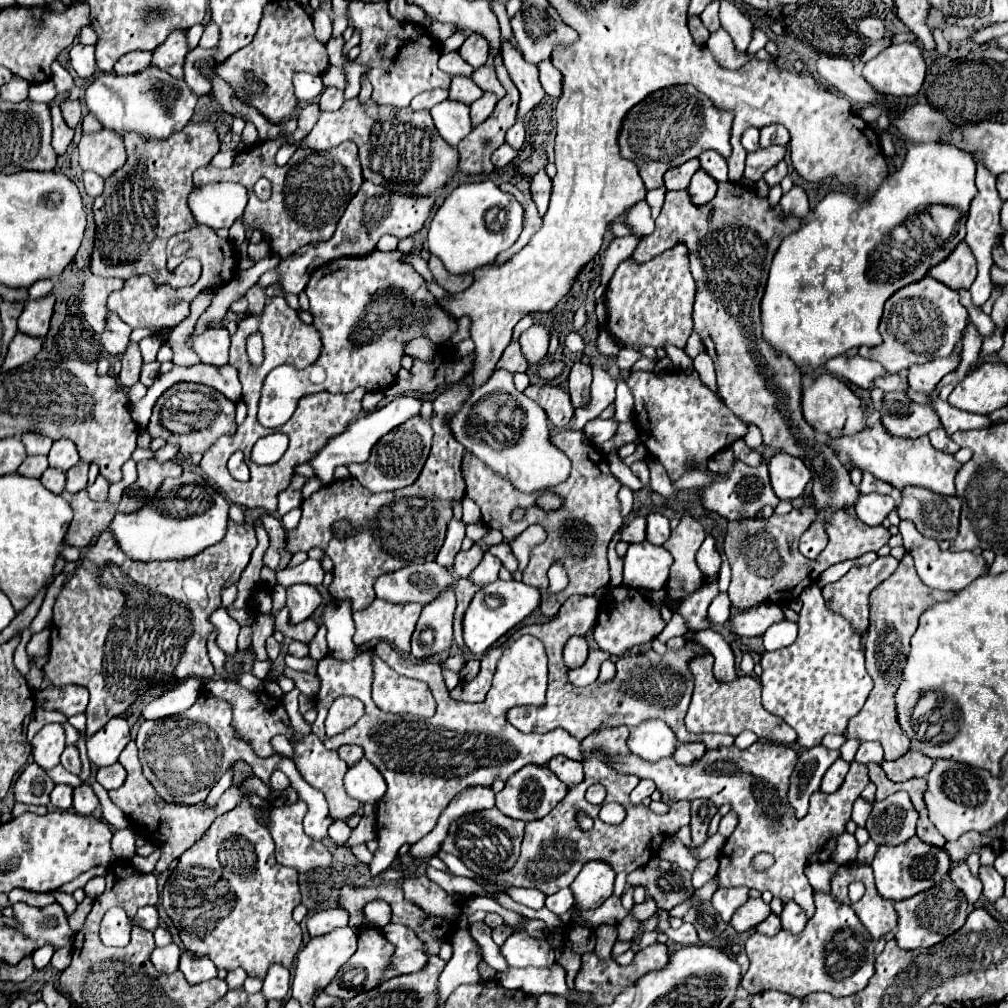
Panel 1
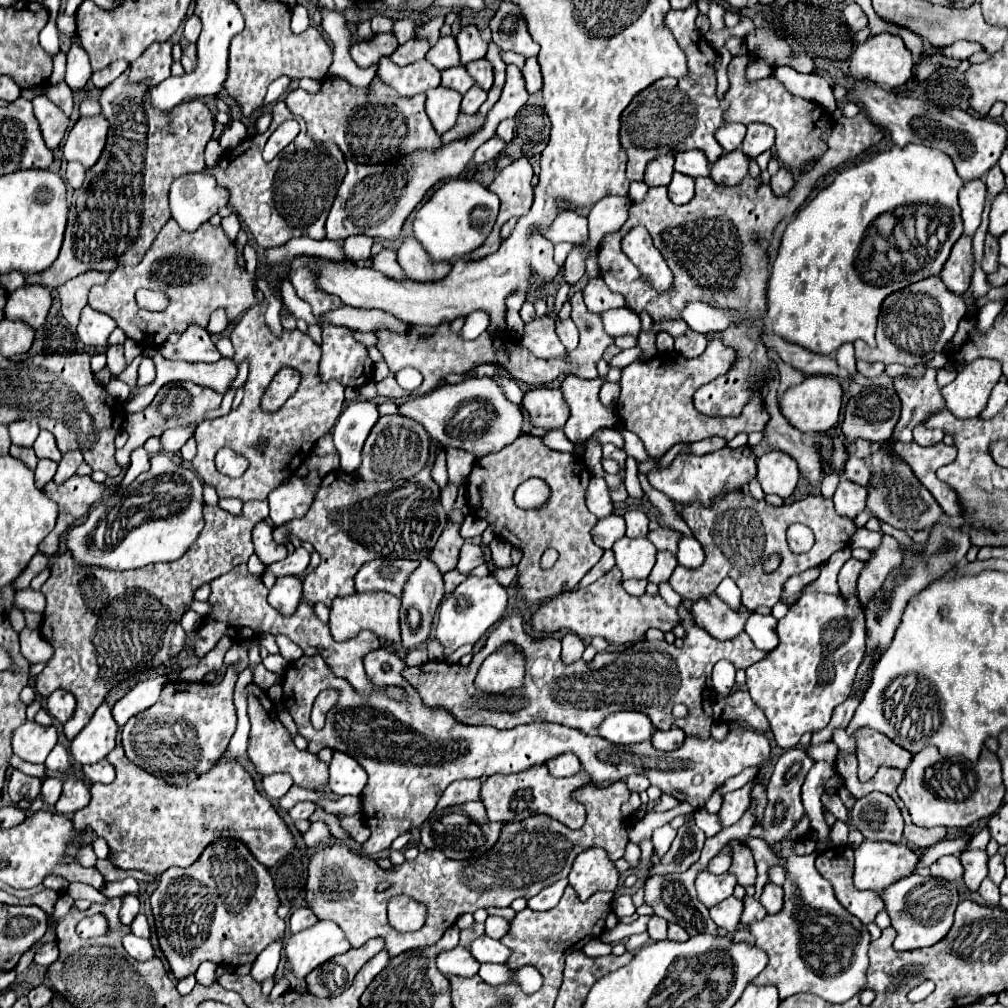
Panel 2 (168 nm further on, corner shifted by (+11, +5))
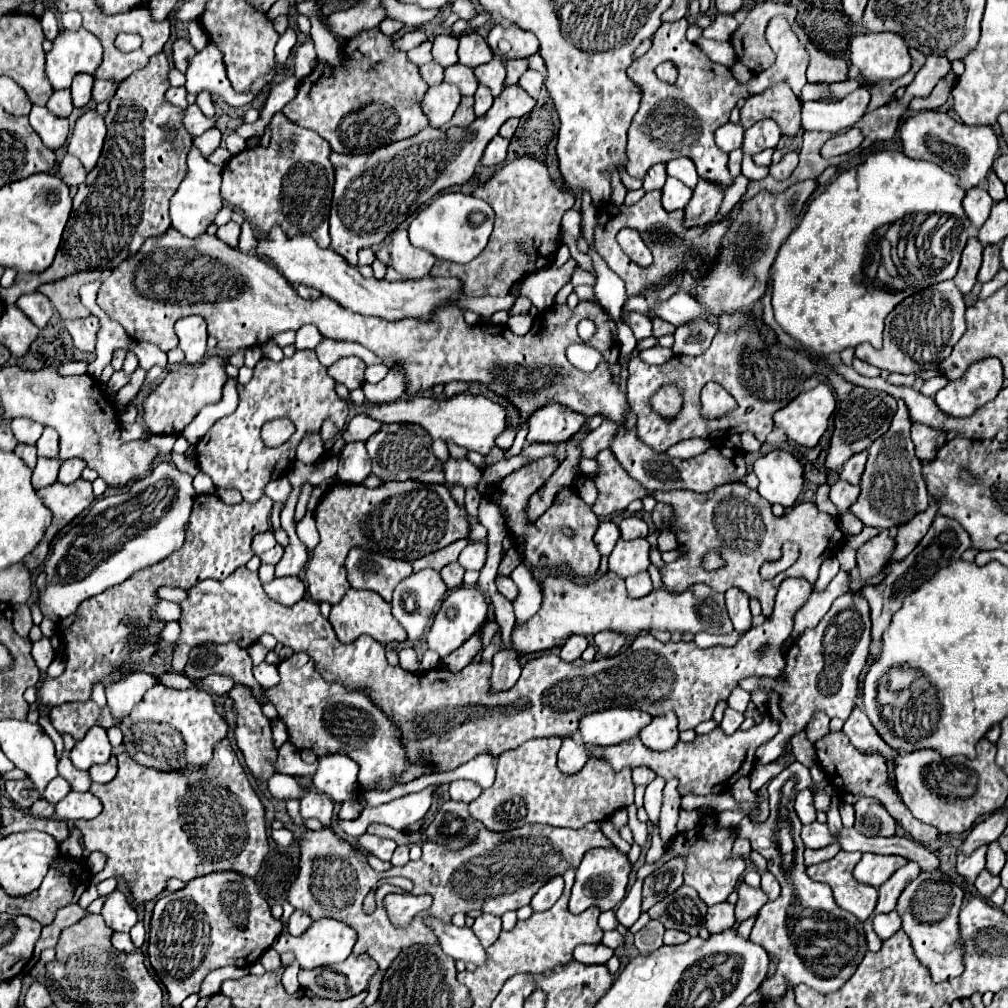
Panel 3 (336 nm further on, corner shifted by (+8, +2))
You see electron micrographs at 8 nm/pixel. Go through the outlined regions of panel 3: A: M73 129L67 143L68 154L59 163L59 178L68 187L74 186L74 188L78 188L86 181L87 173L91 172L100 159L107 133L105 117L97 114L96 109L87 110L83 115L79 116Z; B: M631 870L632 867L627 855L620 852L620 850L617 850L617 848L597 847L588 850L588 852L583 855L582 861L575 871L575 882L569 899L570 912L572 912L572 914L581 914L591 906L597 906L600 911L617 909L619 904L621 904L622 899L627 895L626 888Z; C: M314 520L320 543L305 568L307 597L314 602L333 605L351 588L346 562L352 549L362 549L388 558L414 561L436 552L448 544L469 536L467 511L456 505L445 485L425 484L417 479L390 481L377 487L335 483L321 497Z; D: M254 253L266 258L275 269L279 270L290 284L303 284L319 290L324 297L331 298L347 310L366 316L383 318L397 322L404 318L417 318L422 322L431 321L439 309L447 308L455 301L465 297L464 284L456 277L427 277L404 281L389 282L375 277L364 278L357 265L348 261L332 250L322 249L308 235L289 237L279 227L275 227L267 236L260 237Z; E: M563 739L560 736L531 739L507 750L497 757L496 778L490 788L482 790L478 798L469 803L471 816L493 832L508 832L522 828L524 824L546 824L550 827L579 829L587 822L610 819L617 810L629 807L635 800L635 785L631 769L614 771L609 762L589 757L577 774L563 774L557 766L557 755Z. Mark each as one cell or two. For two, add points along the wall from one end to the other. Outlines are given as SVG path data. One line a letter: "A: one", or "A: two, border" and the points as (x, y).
A: two, border (68, 154), (70, 153), (78, 159), (86, 173)
B: one
C: one
D: one
E: one

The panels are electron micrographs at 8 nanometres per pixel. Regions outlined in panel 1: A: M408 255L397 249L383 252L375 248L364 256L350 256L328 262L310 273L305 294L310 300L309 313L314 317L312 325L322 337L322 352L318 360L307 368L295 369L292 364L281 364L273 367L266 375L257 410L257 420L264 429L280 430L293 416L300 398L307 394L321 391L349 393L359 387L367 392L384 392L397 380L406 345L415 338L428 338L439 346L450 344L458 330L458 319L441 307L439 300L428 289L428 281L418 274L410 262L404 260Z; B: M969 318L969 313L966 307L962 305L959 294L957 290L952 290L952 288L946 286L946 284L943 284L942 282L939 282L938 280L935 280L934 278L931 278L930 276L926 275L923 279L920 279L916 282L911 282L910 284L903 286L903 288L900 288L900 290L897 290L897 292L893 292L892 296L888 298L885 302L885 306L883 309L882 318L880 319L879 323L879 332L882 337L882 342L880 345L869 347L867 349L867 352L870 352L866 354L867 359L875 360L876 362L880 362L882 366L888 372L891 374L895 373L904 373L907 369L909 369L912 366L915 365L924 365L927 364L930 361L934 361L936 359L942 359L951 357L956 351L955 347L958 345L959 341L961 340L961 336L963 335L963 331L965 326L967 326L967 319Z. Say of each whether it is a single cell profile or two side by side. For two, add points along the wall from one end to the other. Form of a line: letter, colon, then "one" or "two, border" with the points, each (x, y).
A: one
B: one

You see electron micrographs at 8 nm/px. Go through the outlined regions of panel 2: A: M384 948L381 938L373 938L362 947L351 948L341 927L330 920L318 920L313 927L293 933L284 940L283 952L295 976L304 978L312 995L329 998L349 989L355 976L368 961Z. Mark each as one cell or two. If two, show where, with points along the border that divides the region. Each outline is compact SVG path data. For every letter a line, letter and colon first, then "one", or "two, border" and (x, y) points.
A: two, border (351, 948), (344, 953), (329, 958), (303, 977)

